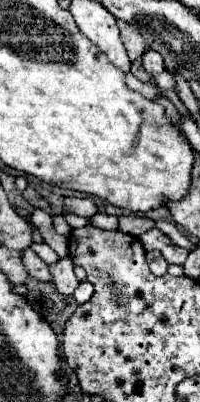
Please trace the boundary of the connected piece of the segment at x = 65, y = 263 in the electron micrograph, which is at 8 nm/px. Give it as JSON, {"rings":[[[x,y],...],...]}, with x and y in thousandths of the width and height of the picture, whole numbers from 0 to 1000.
{"rings":[[[300,642],[290,652],[250,657],[250,682],[260,682],[260,701],[280,706],[290,726],[310,736],[360,736],[370,716],[390,711],[390,692],[370,687],[370,657],[350,642]]]}

